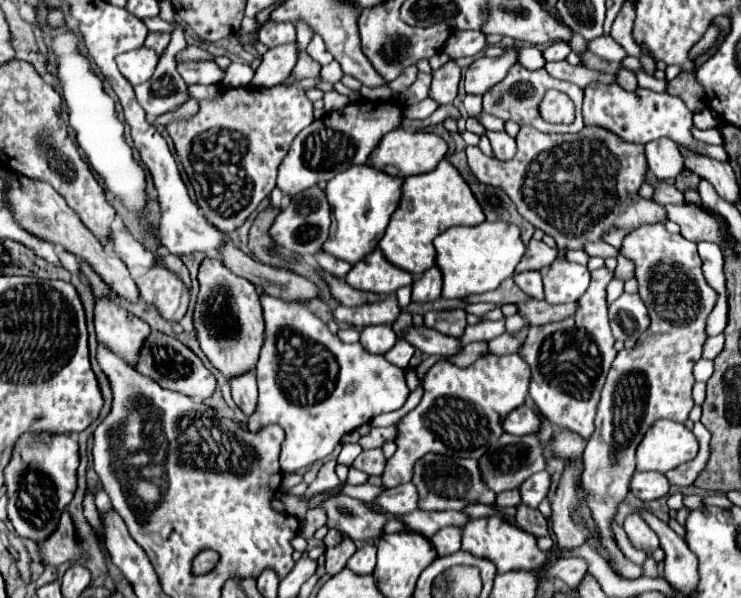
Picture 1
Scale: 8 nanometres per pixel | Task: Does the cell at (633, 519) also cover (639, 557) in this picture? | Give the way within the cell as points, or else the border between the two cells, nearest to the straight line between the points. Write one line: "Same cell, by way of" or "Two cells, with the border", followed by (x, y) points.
Two cells, with the border (623, 525), (624, 530), (628, 535), (628, 538), (631, 540), (631, 543), (636, 548), (639, 548), (640, 550), (647, 552), (647, 555)

